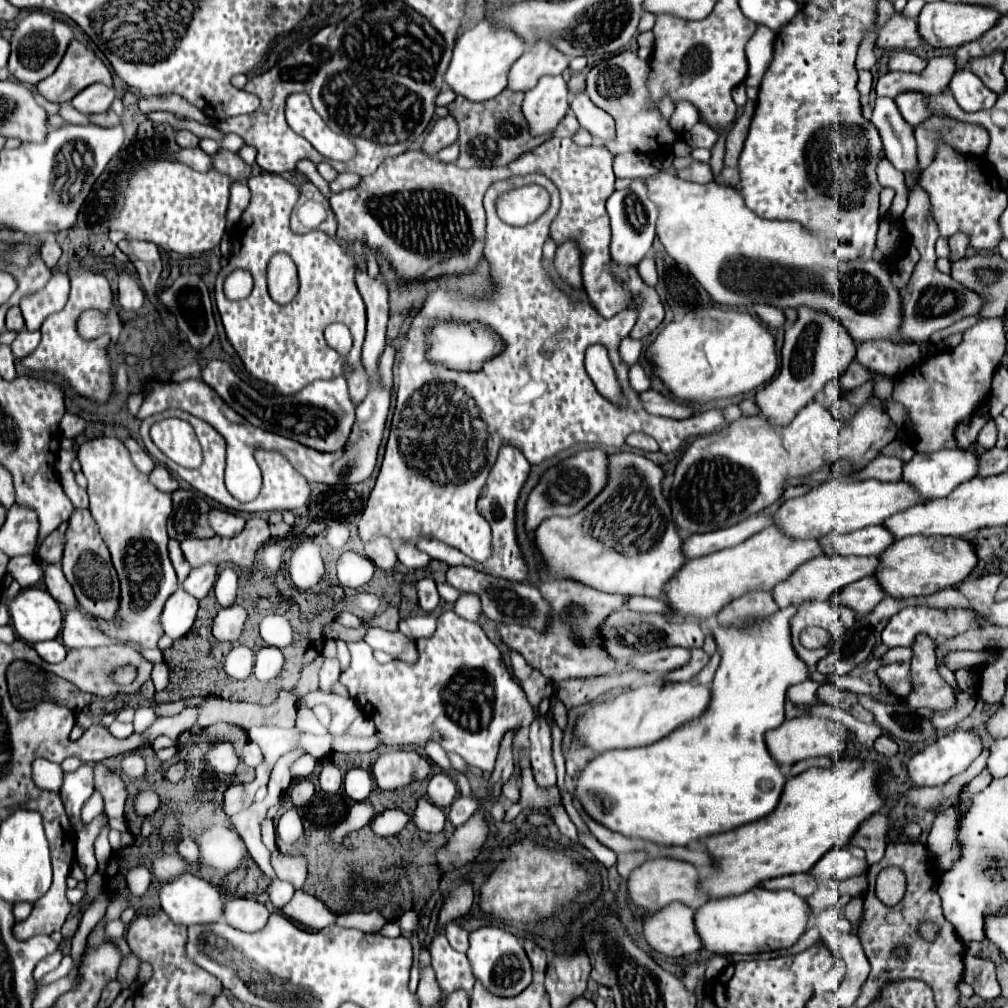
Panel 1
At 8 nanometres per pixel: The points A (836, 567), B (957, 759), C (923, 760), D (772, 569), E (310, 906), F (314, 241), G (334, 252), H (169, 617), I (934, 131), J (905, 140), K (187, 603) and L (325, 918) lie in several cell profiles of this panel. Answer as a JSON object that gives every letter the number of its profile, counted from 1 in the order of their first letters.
{"A":1,"B":2,"C":2,"D":3,"E":4,"F":5,"G":5,"H":6,"I":7,"J":8,"K":6,"L":4}

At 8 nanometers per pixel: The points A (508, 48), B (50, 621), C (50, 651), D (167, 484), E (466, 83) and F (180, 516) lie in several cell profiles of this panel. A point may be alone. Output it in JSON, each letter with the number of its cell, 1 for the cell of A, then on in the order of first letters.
{"A":1,"B":2,"C":3,"D":4,"E":1,"F":5}

